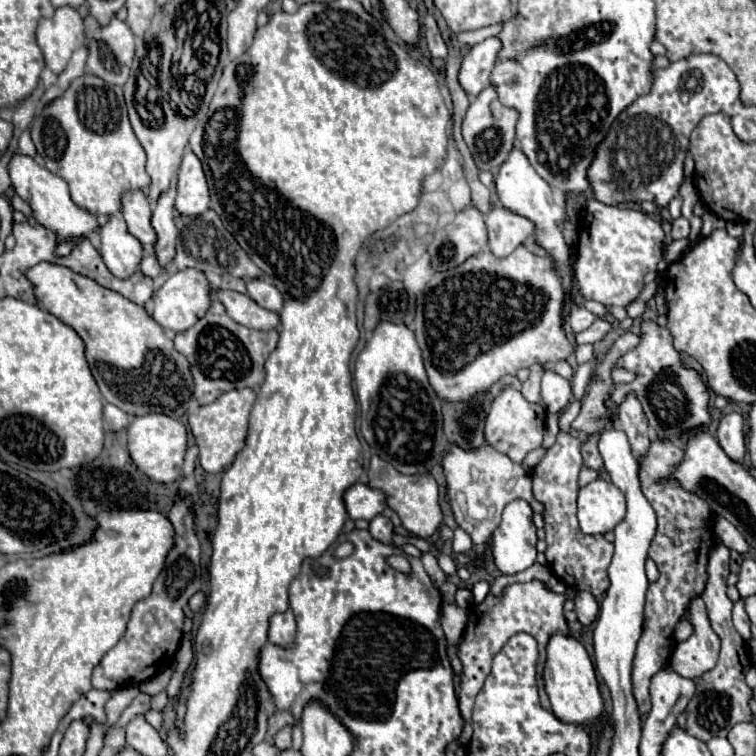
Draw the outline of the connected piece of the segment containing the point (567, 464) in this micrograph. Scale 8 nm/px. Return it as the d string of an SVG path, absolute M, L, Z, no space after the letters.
M559 433L555 445L547 451L541 463L533 469L533 495L539 503L543 503L543 521L547 533L547 565L553 575L563 581L567 587L577 591L589 591L597 599L601 599L609 587L607 567L613 559L613 543L609 543L603 535L585 535L579 529L575 517L575 499L577 499L577 477L583 465L581 459L581 443L571 433Z

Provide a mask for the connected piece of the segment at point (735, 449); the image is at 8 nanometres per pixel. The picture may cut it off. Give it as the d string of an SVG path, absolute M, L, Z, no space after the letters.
M727 413L719 421L717 439L723 447L723 451L737 461L743 461L745 457L745 435L743 435L745 421L739 413Z

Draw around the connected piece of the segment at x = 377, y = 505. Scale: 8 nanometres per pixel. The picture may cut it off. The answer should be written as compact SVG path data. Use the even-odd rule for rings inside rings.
M361 483L351 485L345 491L343 501L345 501L345 509L353 521L357 521L357 519L371 521L385 509L385 495L381 495L381 491L377 491L377 489L371 489L369 485L361 485Z

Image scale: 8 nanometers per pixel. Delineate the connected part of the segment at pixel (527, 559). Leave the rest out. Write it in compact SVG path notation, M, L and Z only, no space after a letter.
M515 499L513 503L507 503L505 509L503 509L501 523L499 523L497 531L493 531L491 543L489 543L491 545L491 555L493 555L495 567L503 575L515 575L515 573L525 571L527 567L531 567L535 563L537 535L535 535L535 525L533 525L533 519L531 517L533 517L533 509L523 499Z

